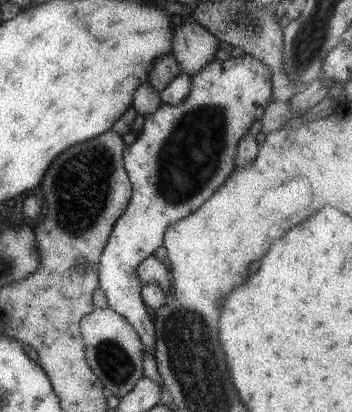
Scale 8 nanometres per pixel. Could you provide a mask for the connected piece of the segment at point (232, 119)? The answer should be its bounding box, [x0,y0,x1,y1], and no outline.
[98,54,273,351]

